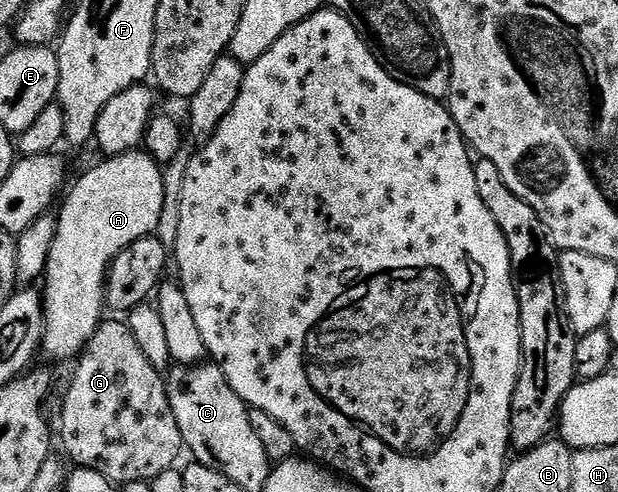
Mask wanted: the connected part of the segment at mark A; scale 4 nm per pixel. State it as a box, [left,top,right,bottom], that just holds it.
[41,151,165,361]

